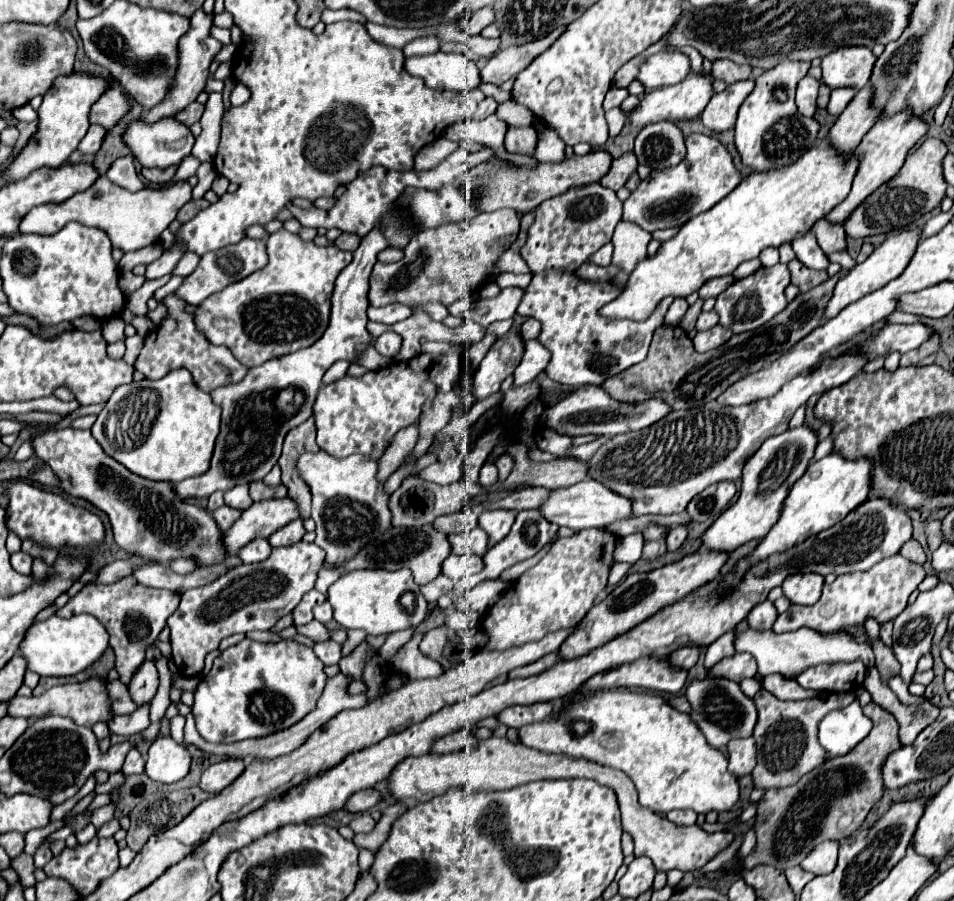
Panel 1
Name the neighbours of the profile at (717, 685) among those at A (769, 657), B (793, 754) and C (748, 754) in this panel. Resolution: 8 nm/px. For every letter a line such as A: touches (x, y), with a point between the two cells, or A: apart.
A: apart
B: touches (756, 716)
C: touches (737, 738)

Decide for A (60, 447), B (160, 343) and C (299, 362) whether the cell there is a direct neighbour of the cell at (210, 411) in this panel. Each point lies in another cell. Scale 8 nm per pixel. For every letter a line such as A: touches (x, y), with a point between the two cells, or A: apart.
A: touches (121, 463)
B: touches (188, 374)
C: touches (214, 443)

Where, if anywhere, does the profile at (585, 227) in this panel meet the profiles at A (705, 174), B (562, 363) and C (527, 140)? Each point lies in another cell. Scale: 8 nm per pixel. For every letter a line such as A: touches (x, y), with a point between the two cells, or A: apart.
A: touches (622, 211)
B: touches (555, 268)
C: apart

